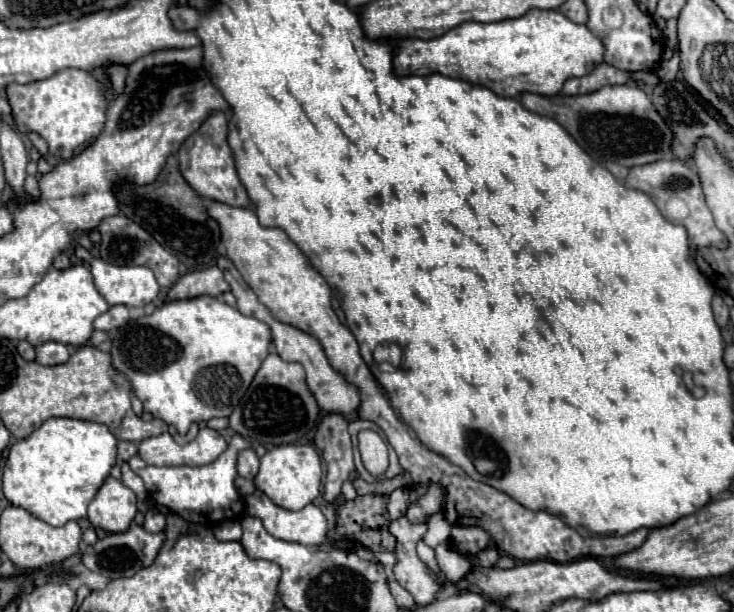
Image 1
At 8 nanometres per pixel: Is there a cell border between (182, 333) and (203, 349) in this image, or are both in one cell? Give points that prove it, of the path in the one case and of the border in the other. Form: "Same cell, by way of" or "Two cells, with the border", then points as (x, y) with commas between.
Same cell, by way of (197, 336)

